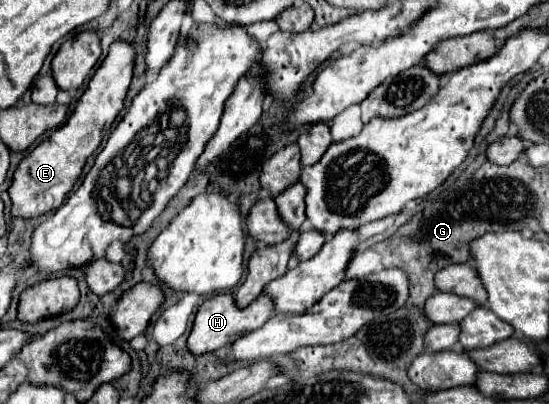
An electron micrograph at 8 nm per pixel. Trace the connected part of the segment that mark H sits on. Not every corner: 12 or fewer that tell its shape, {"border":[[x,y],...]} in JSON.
{"border":[[265,293],[247,307],[213,295],[197,311],[187,341],[195,355],[231,345],[273,317]]}

